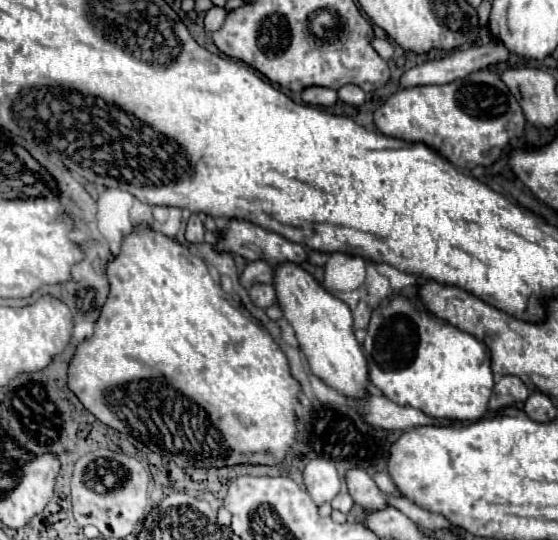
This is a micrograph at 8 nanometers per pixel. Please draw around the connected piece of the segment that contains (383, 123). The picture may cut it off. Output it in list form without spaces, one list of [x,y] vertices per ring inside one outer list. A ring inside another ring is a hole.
[[[478,71],[446,85],[402,89],[376,109],[374,123],[384,135],[406,139],[410,143],[426,143],[426,147],[434,147],[434,151],[454,163],[454,167],[472,169],[496,163],[510,139],[514,139],[514,135],[524,135],[526,119],[500,75],[494,71]]]

